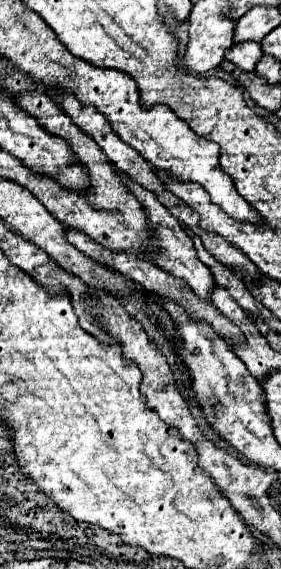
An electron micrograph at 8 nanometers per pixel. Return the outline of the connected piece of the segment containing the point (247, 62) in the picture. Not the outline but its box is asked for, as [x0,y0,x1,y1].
[226,41,264,71]

